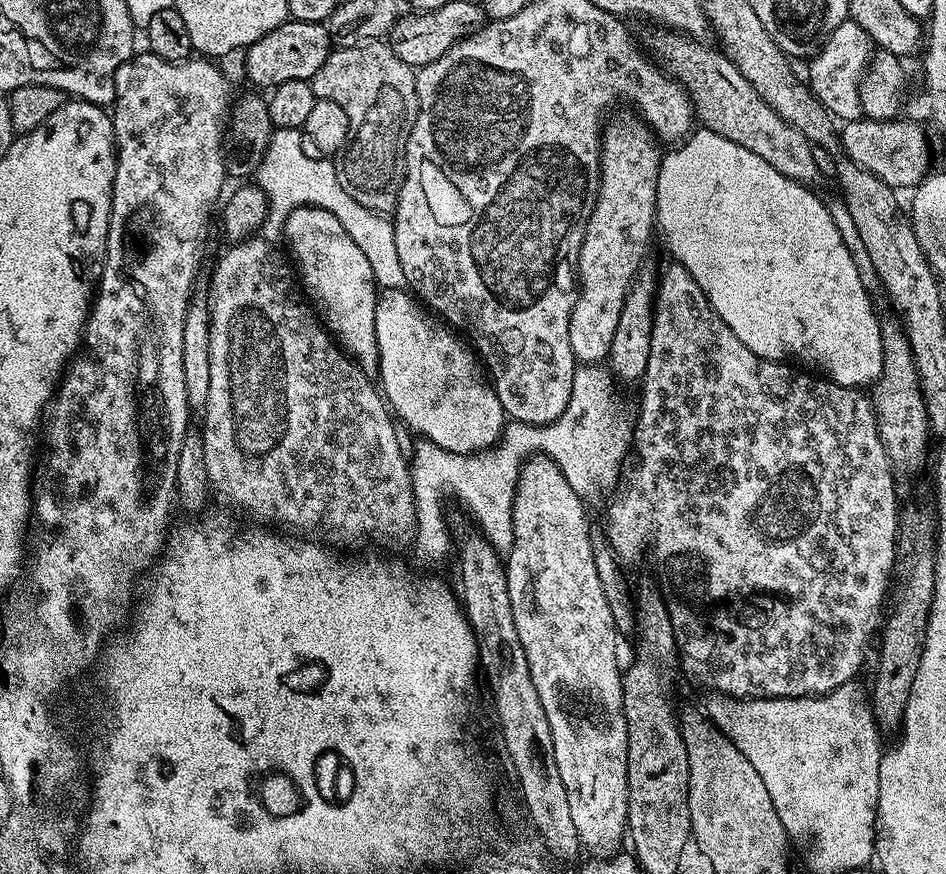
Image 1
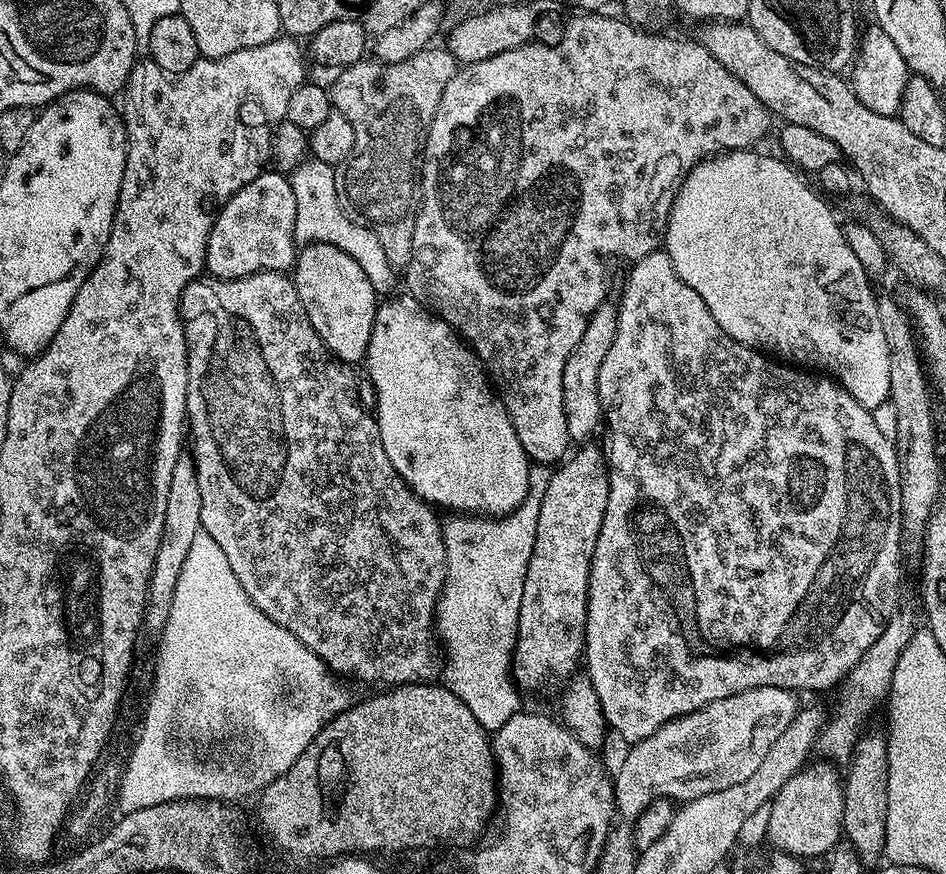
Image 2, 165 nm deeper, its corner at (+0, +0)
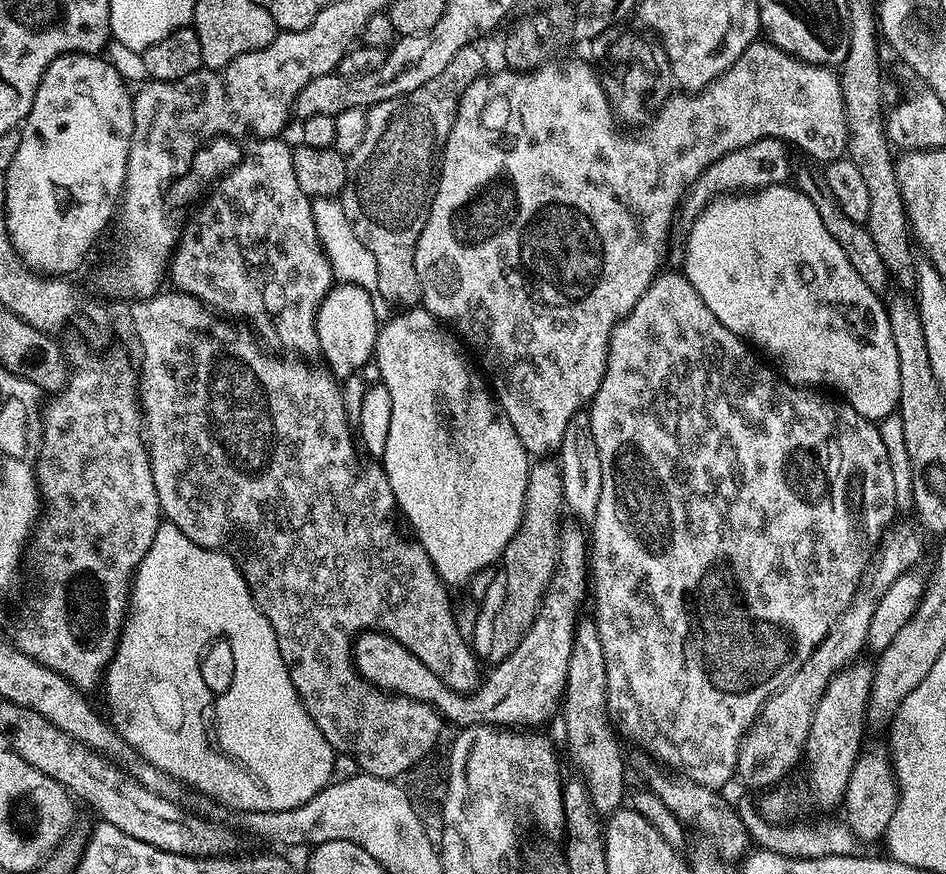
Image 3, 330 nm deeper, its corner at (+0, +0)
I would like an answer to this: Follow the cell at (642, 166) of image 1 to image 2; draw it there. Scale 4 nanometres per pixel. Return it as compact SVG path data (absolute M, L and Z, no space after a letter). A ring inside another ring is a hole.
M605 302L594 310L582 338L578 338L578 346L570 350L570 358L566 358L566 370L562 370L562 402L566 410L566 430L569 441L580 446L593 439L596 427L602 424L602 409L598 394L598 370L610 350L610 342L614 342L614 334L618 330L617 305Z

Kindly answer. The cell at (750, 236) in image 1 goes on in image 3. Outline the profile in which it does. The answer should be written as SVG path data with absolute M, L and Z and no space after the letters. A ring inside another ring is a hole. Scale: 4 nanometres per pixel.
M782 183L772 184L768 188L762 188L751 194L725 194L708 203L700 211L700 215L691 221L691 224L692 229L688 232L688 241L684 244L682 271L702 298L702 302L706 302L706 306L710 306L710 314L714 314L714 318L718 318L718 322L722 322L722 326L726 326L726 330L739 336L753 349L759 350L769 361L777 360L777 362L772 362L778 365L780 375L790 384L797 386L829 384L833 388L833 390L831 389L833 393L841 392L841 394L836 394L843 397L854 410L858 410L858 414L862 414L873 422L885 420L886 417L897 411L900 402L898 350L894 350L894 338L890 334L890 322L885 301L883 299L880 301L881 297L872 292L870 286L866 286L866 282L862 282L862 278L858 278L858 270L854 270L854 266L850 266L850 258L846 258L846 254L842 254L842 246L838 246L838 242L834 242L834 238L830 238L830 230L826 230L826 226L822 226L822 217L818 214L818 210L814 210L814 202L810 202L810 198L805 192L795 186Z

